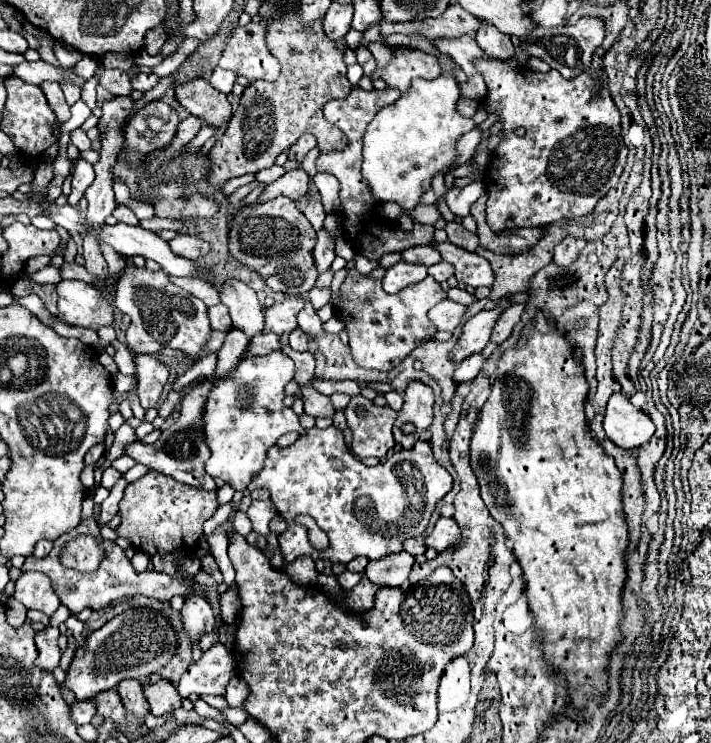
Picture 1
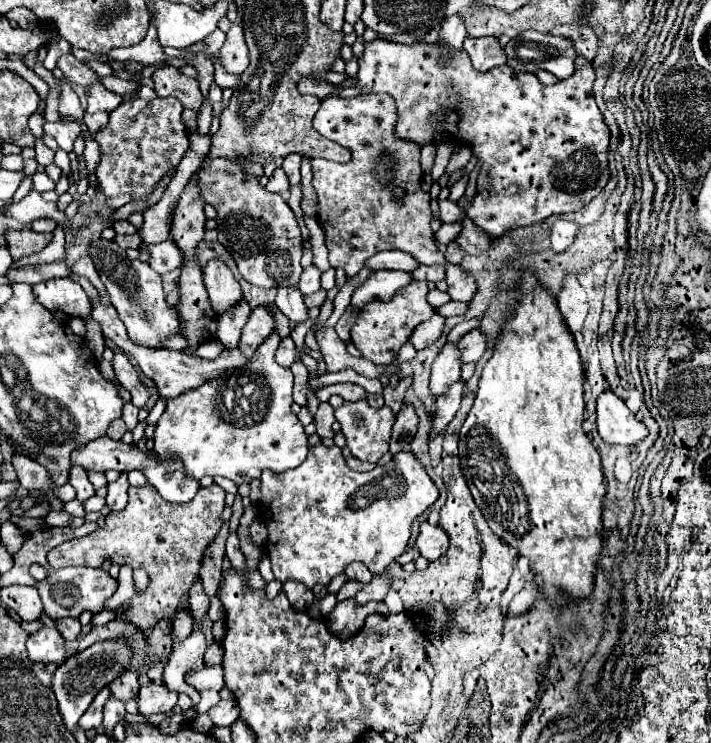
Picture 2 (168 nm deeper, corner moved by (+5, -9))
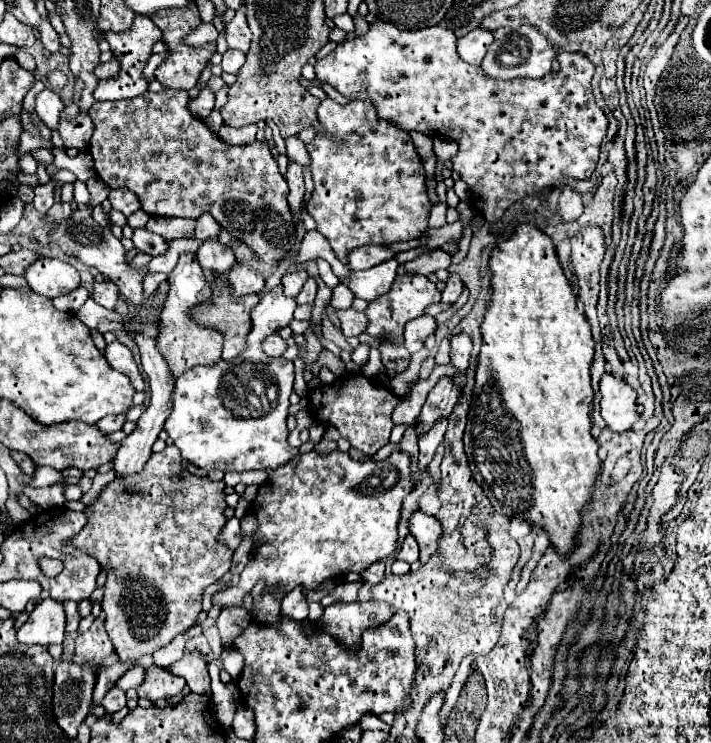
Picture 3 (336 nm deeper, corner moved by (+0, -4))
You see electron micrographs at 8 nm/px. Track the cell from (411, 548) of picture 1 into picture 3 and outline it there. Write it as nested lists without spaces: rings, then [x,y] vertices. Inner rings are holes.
[[[408,535],[408,537],[404,539],[404,543],[402,543],[402,547],[400,547],[400,551],[398,551],[396,557],[398,557],[400,561],[406,561],[406,563],[418,561],[418,557],[420,557],[420,547],[418,547],[418,543],[416,543],[416,539],[414,539],[412,535]]]

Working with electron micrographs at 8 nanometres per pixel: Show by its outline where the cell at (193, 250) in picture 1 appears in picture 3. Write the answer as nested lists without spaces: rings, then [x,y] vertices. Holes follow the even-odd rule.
[[[136,229],[132,241],[134,241],[134,247],[136,247],[136,249],[140,249],[142,253],[148,253],[148,255],[152,255],[152,257],[164,255],[164,253],[168,251],[166,239],[162,239],[162,237],[156,235],[156,233],[150,233],[150,231],[146,231],[146,229]]]

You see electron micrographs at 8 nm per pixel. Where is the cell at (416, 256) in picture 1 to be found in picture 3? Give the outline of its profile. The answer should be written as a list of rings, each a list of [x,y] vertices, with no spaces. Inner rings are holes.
[[[366,245],[362,249],[354,249],[348,257],[348,267],[358,271],[358,269],[370,269],[376,267],[388,259],[394,259],[394,251],[384,247],[384,245]]]

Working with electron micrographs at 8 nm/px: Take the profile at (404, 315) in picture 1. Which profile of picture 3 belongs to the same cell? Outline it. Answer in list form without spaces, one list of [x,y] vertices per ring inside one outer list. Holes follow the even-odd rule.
[[[404,275],[404,277],[396,277],[394,285],[390,289],[390,293],[386,293],[384,297],[374,299],[368,309],[366,309],[366,317],[368,317],[368,325],[364,329],[364,333],[372,335],[372,337],[388,337],[392,345],[402,345],[404,343],[404,325],[420,315],[424,315],[424,309],[432,303],[440,301],[440,291],[436,289],[436,285],[424,277],[424,275]]]

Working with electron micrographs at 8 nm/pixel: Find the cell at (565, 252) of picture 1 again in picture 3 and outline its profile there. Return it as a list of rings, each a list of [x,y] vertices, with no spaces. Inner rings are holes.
[[[570,187],[562,189],[562,195],[560,195],[560,217],[564,223],[572,223],[576,221],[580,215],[582,215],[582,197],[572,191]]]

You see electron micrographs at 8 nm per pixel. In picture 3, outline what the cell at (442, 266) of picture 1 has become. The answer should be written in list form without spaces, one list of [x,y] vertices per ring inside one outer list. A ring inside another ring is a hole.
[[[434,249],[428,255],[422,255],[422,257],[414,259],[414,261],[402,263],[398,267],[398,275],[408,275],[408,273],[430,275],[430,273],[436,273],[438,269],[448,269],[450,263],[452,263],[452,257],[448,253],[444,253],[442,249]]]

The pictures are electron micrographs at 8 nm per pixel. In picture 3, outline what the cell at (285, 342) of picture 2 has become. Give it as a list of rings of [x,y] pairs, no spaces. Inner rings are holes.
[[[276,333],[276,335],[266,337],[266,341],[262,341],[262,349],[266,351],[268,357],[282,357],[284,351],[288,349],[288,343]]]

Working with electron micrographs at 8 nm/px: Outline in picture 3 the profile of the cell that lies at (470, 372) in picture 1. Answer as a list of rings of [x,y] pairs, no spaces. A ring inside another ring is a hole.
[[[442,417],[442,419],[438,419],[438,421],[434,423],[434,427],[432,427],[426,435],[420,437],[420,441],[418,441],[418,445],[420,445],[418,467],[420,467],[420,469],[426,469],[428,463],[432,461],[434,451],[436,451],[436,447],[440,445],[440,441],[442,441],[442,437],[444,437],[446,425],[448,425],[448,417]]]

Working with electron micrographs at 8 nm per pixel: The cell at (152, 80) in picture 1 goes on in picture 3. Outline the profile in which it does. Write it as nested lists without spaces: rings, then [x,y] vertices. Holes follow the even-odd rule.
[[[112,59],[110,63],[100,63],[100,67],[96,69],[98,79],[114,79],[116,73],[118,73],[118,61],[116,59]]]

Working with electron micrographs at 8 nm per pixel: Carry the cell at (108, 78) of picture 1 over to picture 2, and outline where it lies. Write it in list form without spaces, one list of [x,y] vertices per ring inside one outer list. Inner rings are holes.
[[[63,54],[57,60],[57,68],[63,72],[63,76],[67,76],[69,82],[73,84],[81,84],[81,86],[91,86],[93,82],[99,82],[99,76],[83,62],[79,62],[73,54]]]

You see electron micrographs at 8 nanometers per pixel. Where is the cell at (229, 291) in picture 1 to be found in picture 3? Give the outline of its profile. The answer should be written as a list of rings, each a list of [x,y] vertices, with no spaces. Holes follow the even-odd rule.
[[[208,239],[202,243],[202,247],[196,251],[198,263],[208,275],[208,279],[220,279],[230,273],[230,269],[236,263],[236,257],[228,245],[222,245],[216,239]]]

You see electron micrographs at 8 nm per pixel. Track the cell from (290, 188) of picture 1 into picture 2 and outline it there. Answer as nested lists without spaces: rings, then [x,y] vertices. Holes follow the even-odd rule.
[[[275,168],[273,176],[267,182],[267,190],[269,192],[279,192],[279,194],[285,194],[289,190],[289,180],[287,180],[287,176],[281,168]]]

